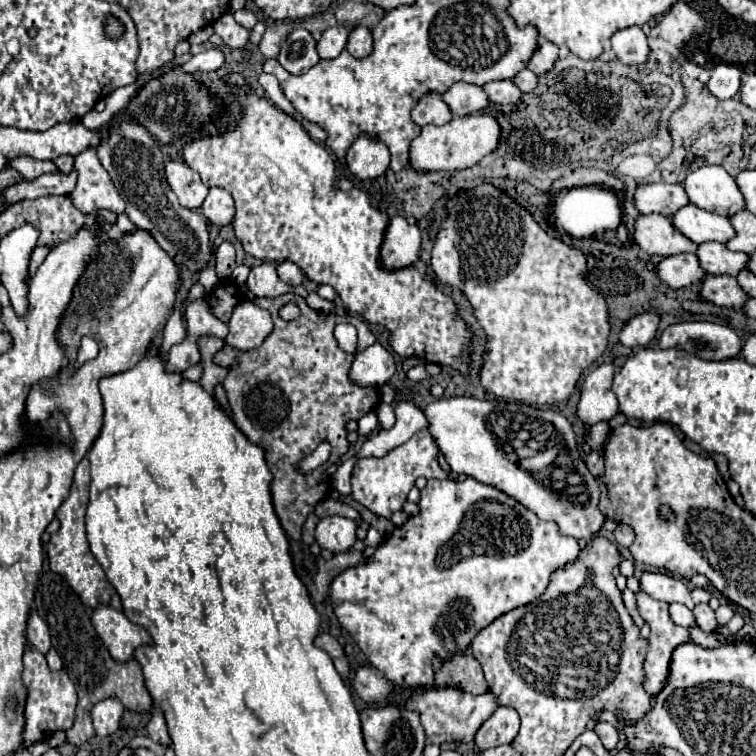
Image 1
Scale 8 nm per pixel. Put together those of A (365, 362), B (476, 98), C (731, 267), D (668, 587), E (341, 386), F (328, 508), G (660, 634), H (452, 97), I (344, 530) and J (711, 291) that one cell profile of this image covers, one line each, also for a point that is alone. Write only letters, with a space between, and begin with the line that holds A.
A
B H
C
D
E
F
G
I
J

